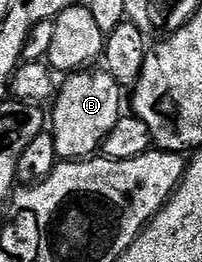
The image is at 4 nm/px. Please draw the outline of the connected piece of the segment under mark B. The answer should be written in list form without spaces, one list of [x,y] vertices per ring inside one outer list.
[[[79,70],[71,72],[57,85],[52,101],[54,109],[48,112],[48,124],[52,129],[55,154],[59,161],[84,160],[93,157],[101,149],[102,140],[112,130],[119,116],[123,115],[124,89],[105,70]]]

